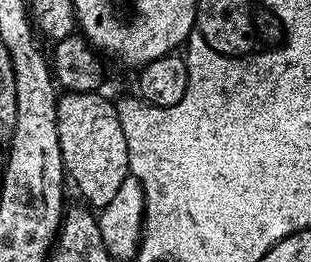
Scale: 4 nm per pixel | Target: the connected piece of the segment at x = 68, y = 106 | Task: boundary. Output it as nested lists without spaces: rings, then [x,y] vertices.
[[[63,92],[57,103],[57,133],[63,170],[91,208],[106,209],[129,178],[128,143],[115,102],[101,92]]]

